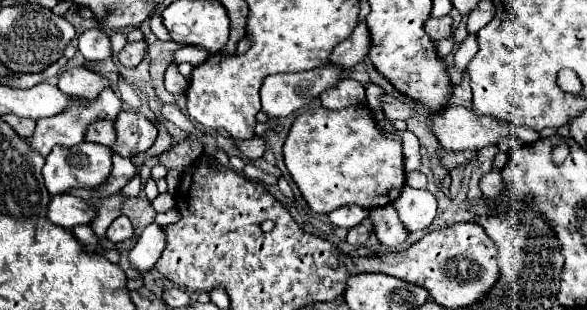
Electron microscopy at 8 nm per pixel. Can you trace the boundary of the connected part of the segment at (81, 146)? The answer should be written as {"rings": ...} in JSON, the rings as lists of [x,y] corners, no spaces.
{"rings":[[[78,143],[70,149],[60,145],[54,147],[46,157],[46,165],[42,169],[46,189],[50,191],[50,195],[62,195],[70,189],[100,189],[110,179],[112,155],[114,151],[110,147],[98,143]]]}

